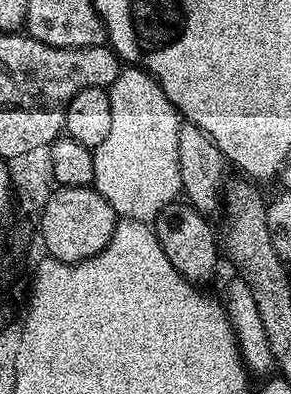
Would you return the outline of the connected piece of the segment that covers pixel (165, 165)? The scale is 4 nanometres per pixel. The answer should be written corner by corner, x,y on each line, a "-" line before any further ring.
140,67
122,68
118,78
107,89
107,92
111,99
111,132
107,135
107,139
103,139
103,143
99,143
99,147
93,150
93,158
95,159
93,185
99,191
99,195
103,195
103,199
107,199
107,203
111,203
111,207
117,212
118,218
126,217
127,219
135,219
146,223
156,222
157,216
168,205
174,204
182,196
181,180
179,179
179,131
183,124
182,118
179,116
177,108
171,103
171,99
167,99
163,87
157,82
157,78
152,77

